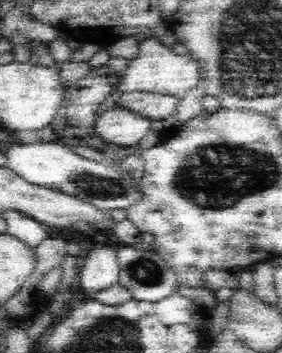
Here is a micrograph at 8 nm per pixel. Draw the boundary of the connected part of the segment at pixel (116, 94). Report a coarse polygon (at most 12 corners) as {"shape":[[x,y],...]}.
{"shape":[[140,37],[122,82],[97,106],[115,109],[128,91],[184,98],[198,86],[193,57]]}

